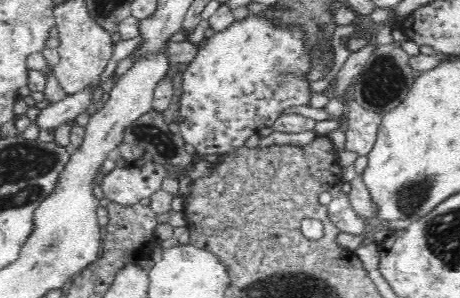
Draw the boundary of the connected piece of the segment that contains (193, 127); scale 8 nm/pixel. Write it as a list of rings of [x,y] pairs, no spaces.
[[[246,16],[244,19],[232,22],[225,30],[215,32],[211,37],[205,38],[198,47],[196,56],[192,61],[186,63],[182,71],[182,95],[178,101],[178,125],[179,134],[183,141],[187,144],[193,145],[199,154],[204,155],[226,155],[237,151],[244,147],[246,140],[252,135],[256,135],[258,129],[262,127],[271,127],[274,120],[282,114],[284,109],[290,107],[310,105],[310,99],[313,90],[319,88],[318,85],[312,84],[306,78],[306,73],[310,69],[314,69],[314,48],[310,51],[305,51],[301,47],[301,29],[292,29],[291,27],[274,27],[269,21],[260,19],[259,17]]]

